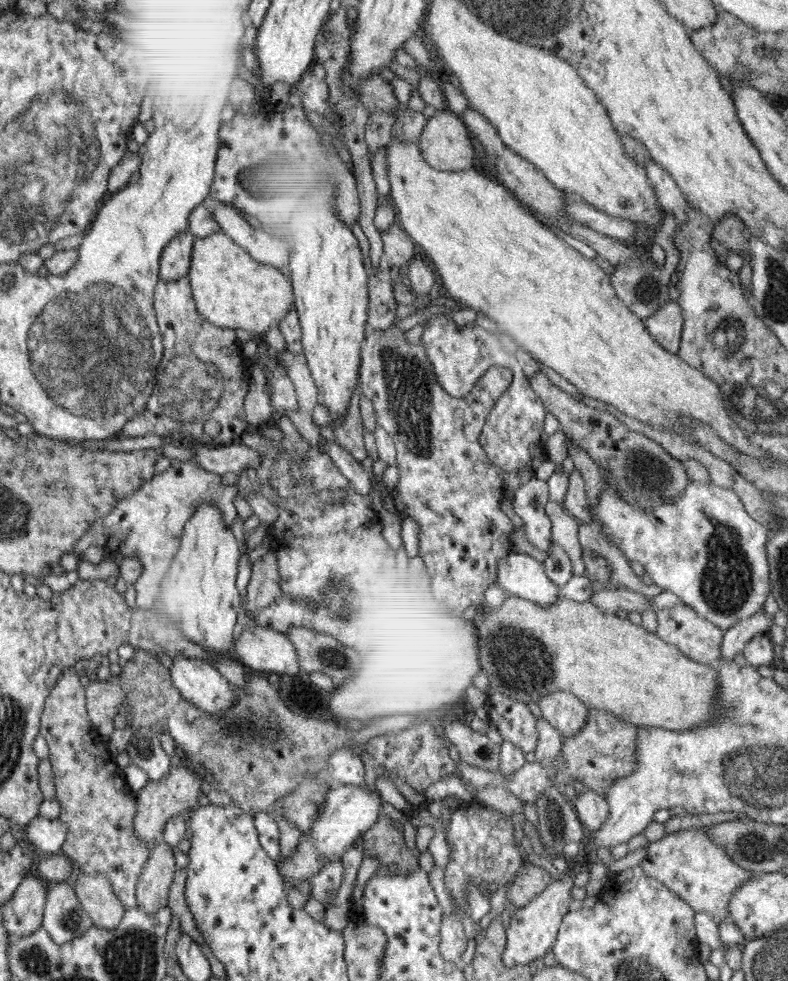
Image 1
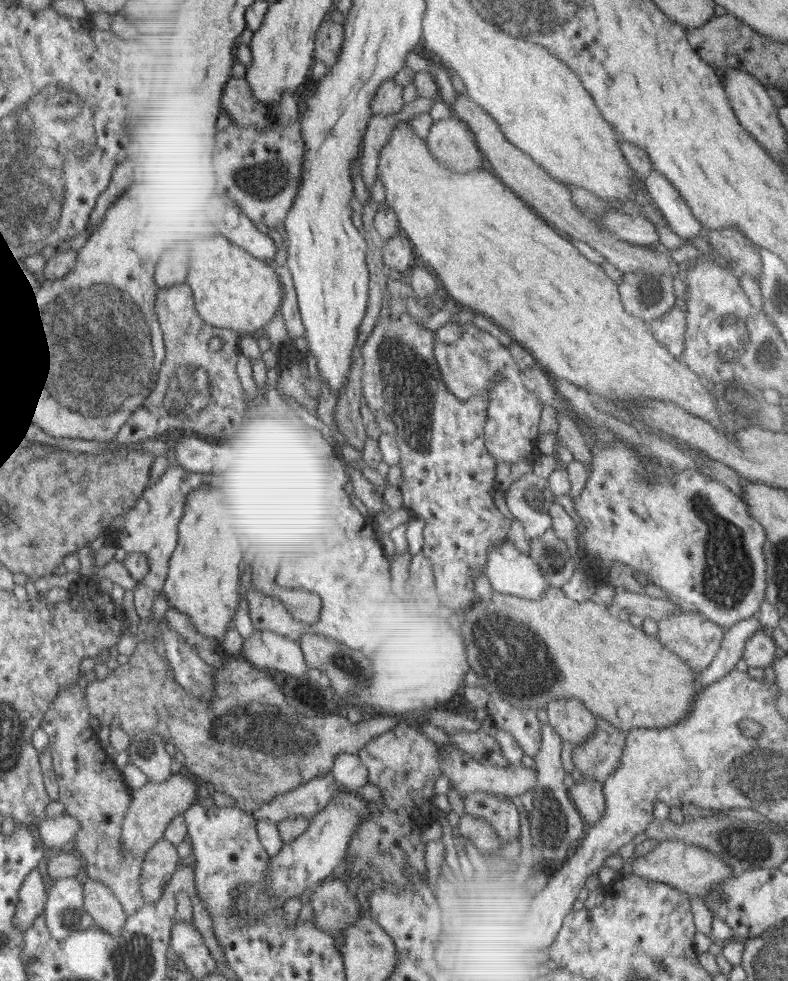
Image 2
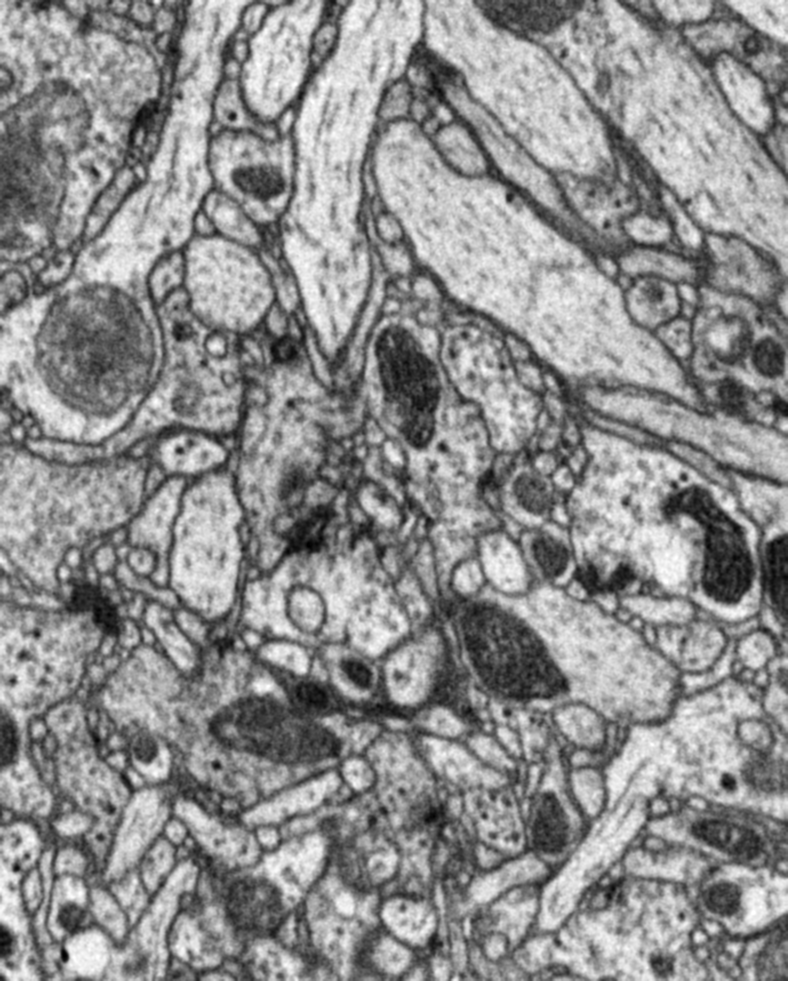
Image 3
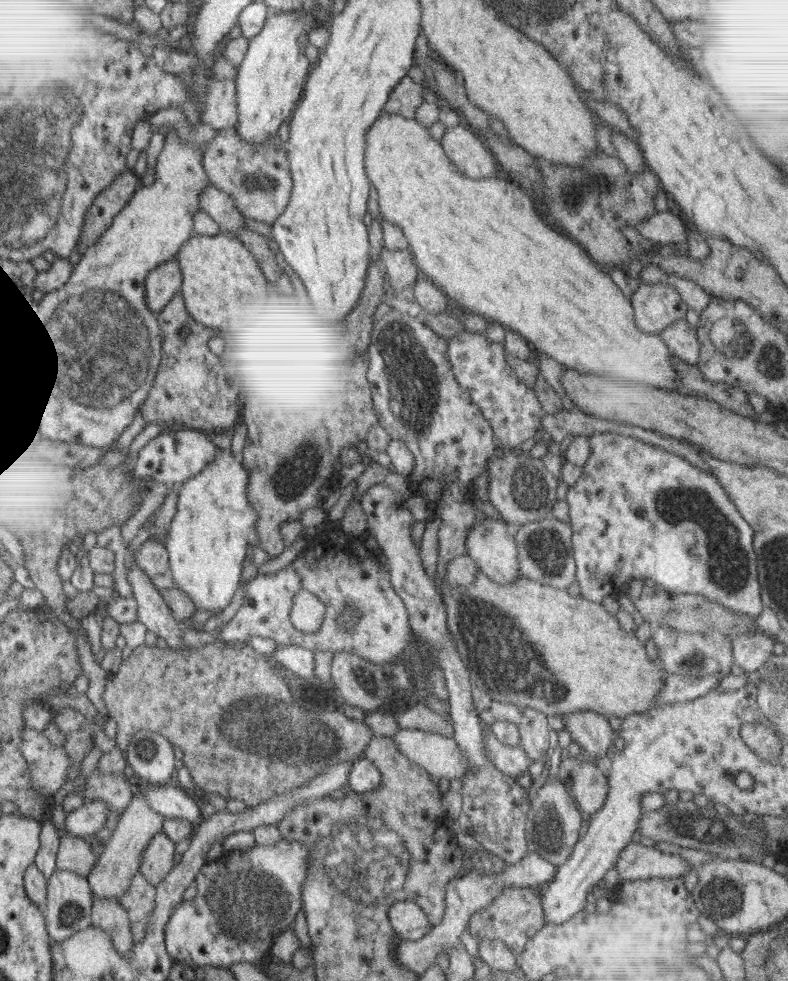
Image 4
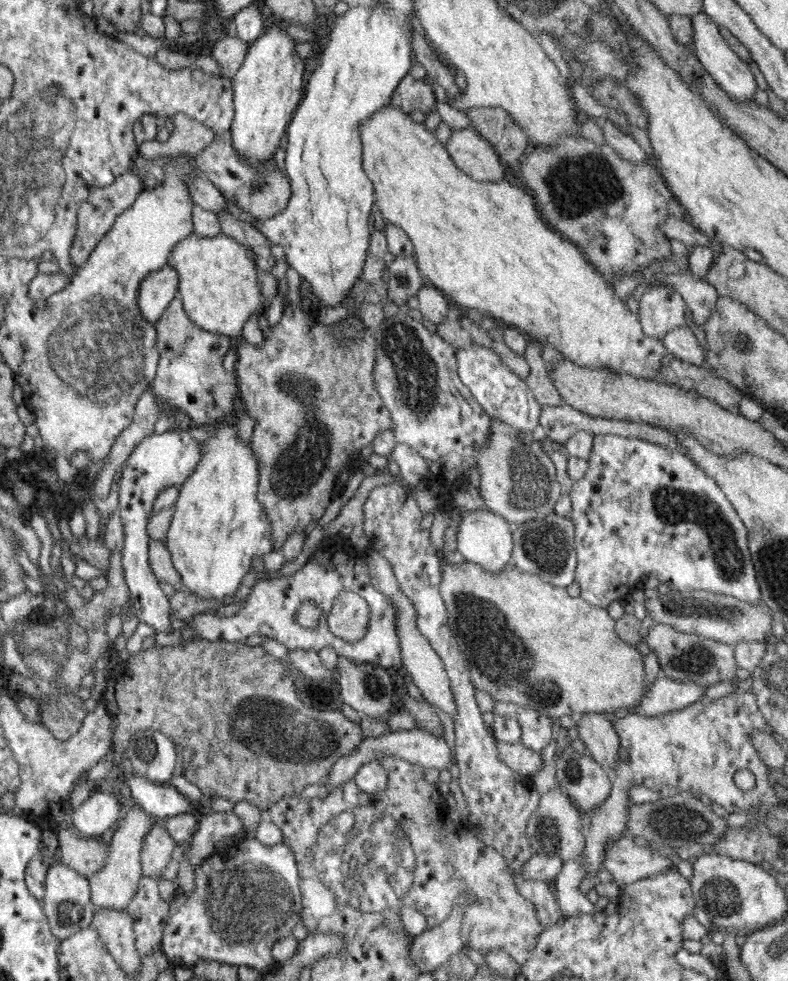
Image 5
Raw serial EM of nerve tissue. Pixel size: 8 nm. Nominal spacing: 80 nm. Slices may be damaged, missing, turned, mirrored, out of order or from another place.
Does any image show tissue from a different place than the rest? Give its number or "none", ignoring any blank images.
none

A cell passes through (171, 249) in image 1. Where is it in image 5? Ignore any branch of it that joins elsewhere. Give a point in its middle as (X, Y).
(161, 288)

